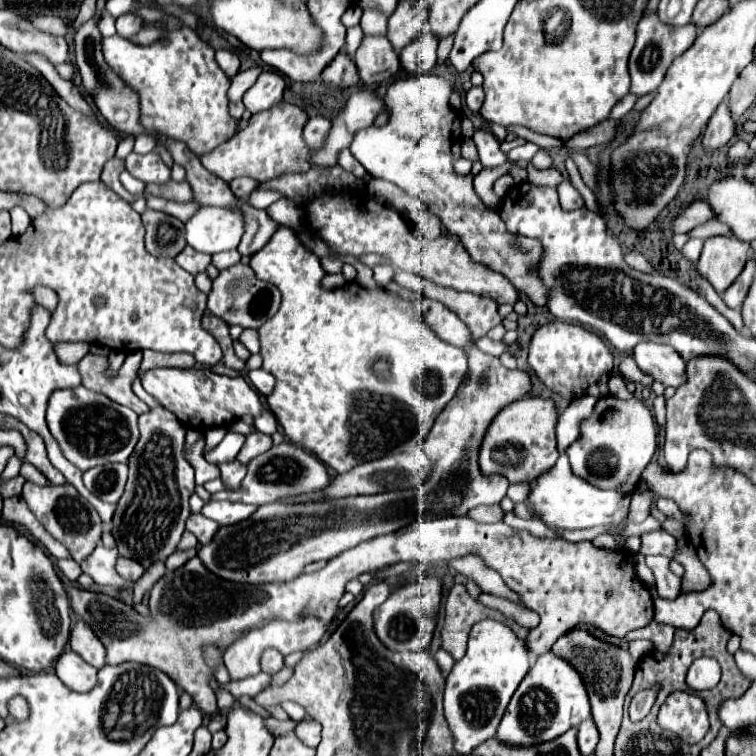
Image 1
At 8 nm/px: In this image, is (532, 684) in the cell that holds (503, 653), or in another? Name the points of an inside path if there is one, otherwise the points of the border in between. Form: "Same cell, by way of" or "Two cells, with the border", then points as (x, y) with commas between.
Two cells, with the border (495, 737), (506, 708), (509, 706), (510, 700), (518, 689), (520, 682), (530, 671), (534, 658)

